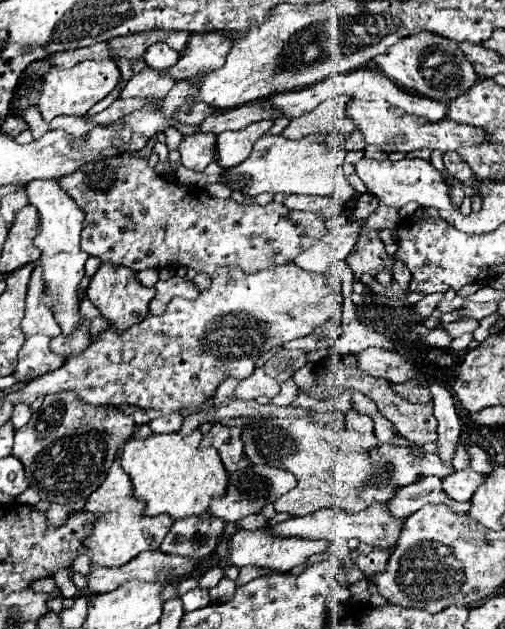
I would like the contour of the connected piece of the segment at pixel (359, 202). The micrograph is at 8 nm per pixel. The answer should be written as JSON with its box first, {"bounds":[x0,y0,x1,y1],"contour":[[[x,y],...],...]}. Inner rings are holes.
{"bounds":[349,194,379,224],"contour":[[[359,194],[355,200],[353,210],[349,212],[349,222],[359,222],[365,224],[365,220],[379,208],[379,200],[373,194]]]}

